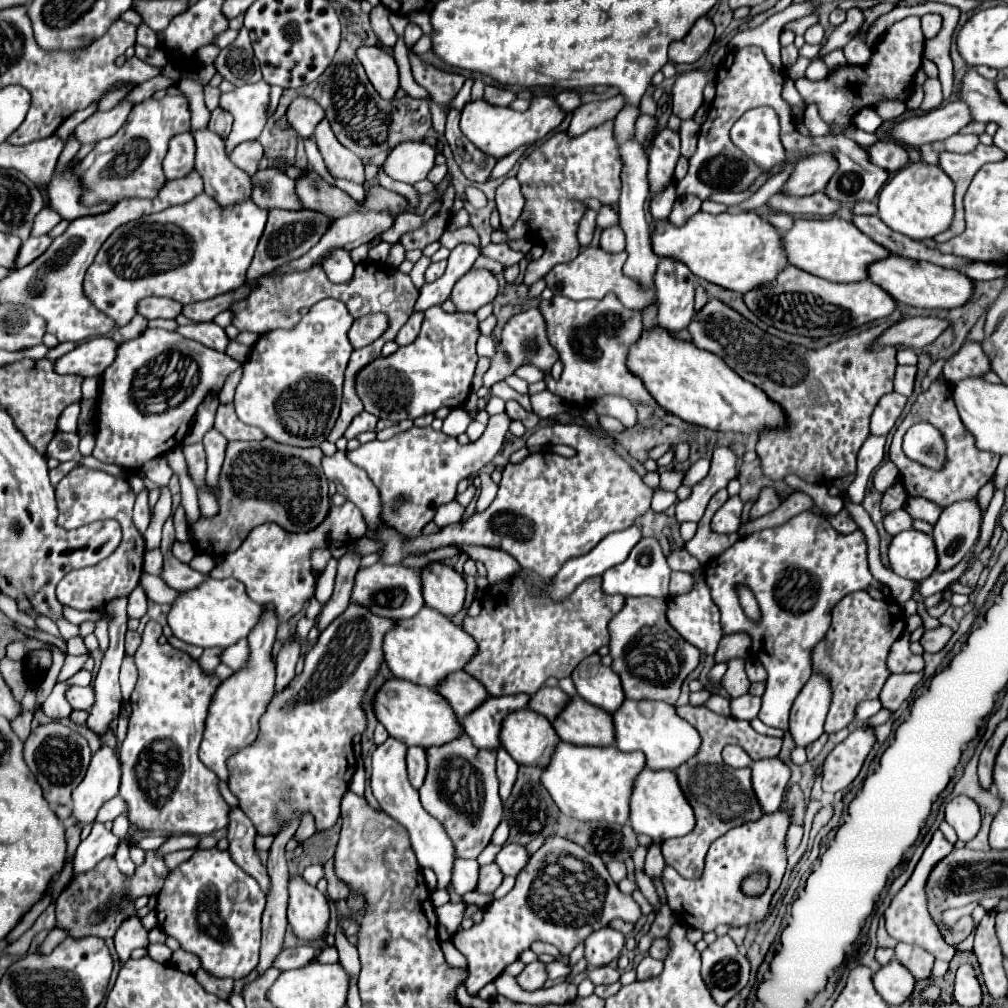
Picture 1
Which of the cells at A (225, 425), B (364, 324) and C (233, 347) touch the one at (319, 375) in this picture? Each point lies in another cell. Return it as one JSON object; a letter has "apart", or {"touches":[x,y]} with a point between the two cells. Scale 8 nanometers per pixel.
{"A":{"touches":[247,423]},"B":{"touches":[347,337]},"C":{"touches":[248,356]}}

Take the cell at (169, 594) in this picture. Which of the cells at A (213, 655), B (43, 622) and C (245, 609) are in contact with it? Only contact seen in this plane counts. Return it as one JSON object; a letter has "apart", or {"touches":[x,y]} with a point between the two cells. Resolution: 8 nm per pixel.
{"A":"apart","B":"apart","C":{"touches":[174,598]}}

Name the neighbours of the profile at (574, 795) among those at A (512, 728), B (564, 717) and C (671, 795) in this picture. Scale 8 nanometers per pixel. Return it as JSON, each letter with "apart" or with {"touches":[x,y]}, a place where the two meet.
{"A":{"touches":[551,755]},"B":{"touches":[585,745]},"C":{"touches":[630,794]}}

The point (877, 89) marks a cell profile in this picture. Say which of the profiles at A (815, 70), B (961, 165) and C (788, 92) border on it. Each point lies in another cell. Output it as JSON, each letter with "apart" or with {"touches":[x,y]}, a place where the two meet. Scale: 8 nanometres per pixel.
{"A":{"touches":[817,79]},"B":"apart","C":{"touches":[800,94]}}

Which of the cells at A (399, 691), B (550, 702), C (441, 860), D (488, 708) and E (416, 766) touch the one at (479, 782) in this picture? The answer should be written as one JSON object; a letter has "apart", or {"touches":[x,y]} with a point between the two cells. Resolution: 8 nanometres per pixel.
{"A":{"touches":[446,742]},"B":"apart","C":{"touches":[438,821]},"D":{"touches":[474,744]},"E":{"touches":[426,769]}}

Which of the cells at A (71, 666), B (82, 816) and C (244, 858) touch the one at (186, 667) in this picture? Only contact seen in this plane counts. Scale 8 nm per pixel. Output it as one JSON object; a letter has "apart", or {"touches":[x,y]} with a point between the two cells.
{"A":"apart","B":{"touches":[120,769]},"C":{"touches":[229,818]}}

